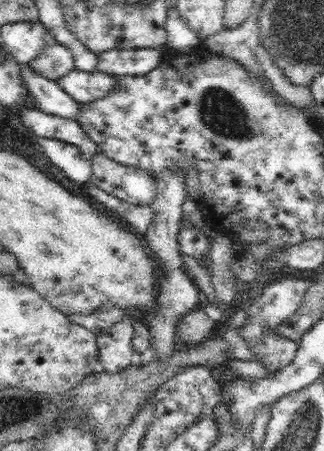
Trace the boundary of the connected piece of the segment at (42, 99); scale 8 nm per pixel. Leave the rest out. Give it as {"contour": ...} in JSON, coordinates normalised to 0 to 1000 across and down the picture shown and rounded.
{"contour":[[[96,149],[68,153],[74,191],[99,208],[105,233],[136,251],[241,264],[247,228],[216,215],[173,180],[123,169]]]}

